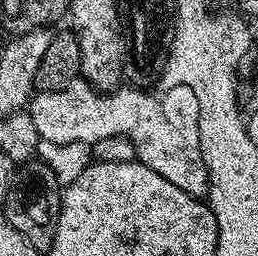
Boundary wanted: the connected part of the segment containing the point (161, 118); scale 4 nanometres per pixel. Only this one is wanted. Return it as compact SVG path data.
M77 79L53 93L37 92L26 111L34 119L41 142L61 145L74 141L91 143L107 136L125 137L133 145L135 160L174 183L174 187L203 198L209 176L200 150L198 97L185 85L173 85L167 91L159 101L152 91L135 87L101 91Z

